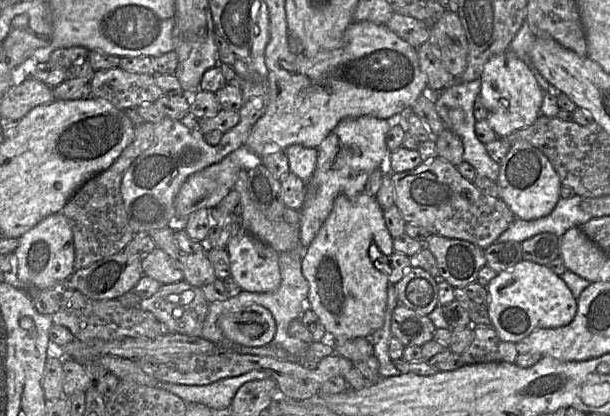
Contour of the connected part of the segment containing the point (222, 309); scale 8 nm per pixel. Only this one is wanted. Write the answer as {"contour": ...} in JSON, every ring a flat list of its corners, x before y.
{"contour":[[298,252,279,253,279,266,281,272,281,283,275,292,254,293,241,291,237,296,230,297,225,301,213,302,208,305,208,312,204,321,200,337,209,340,219,346,219,335,221,330,218,326,218,319,223,314,236,311,243,306,258,304,267,308,273,315,276,322,276,333,270,344,283,348,291,354,304,353,310,343,305,343,288,333,291,321,298,319,308,307,309,283,302,274,302,259]]}

